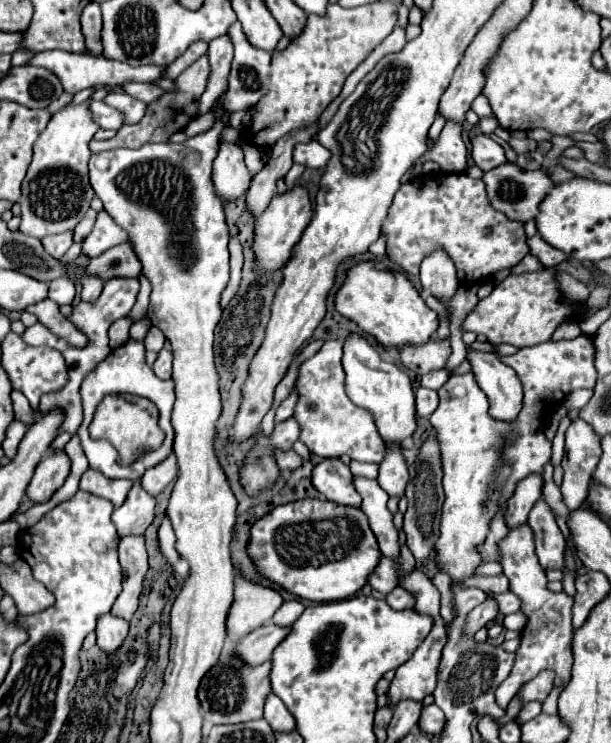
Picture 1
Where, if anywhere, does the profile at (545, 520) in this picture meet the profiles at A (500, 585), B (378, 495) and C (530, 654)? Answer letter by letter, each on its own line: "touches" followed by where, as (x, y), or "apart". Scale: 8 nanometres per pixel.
A: apart
B: apart
C: touches (534, 547)

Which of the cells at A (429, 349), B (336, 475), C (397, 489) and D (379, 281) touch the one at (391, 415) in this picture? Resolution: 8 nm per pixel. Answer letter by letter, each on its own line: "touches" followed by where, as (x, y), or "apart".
A: touches (404, 369)
B: apart
C: touches (392, 442)
D: touches (367, 336)

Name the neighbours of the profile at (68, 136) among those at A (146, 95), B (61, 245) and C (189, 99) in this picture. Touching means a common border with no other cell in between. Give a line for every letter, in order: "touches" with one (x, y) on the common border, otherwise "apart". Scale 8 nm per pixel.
A: apart
B: touches (56, 233)
C: touches (89, 147)

